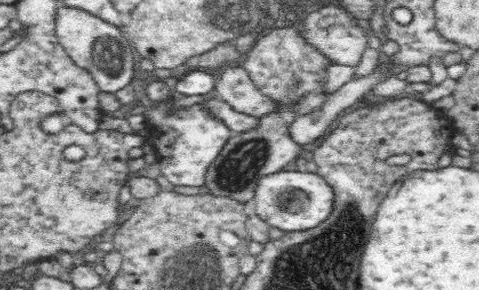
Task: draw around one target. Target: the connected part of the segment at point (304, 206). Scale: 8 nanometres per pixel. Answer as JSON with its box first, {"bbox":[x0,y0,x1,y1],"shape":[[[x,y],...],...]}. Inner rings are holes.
{"bbox":[254,172,335,231],"shape":[[[274,172],[262,176],[256,184],[254,202],[255,214],[271,227],[292,231],[316,228],[330,216],[335,205],[333,189],[318,174],[310,172]]]}

